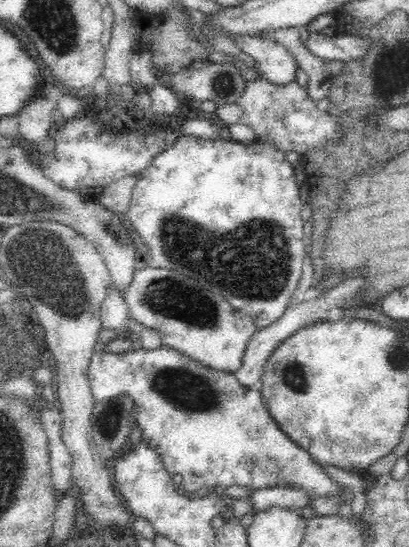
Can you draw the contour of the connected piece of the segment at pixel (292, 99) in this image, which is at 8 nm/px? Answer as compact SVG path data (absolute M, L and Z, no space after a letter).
M259 76L253 82L246 82L238 102L221 104L215 113L226 125L245 124L252 128L257 138L267 138L280 150L297 152L302 156L314 149L315 145L320 146L326 140L338 138L338 123L324 111L318 110L316 105L308 96L307 88L302 88L298 81L275 85Z

